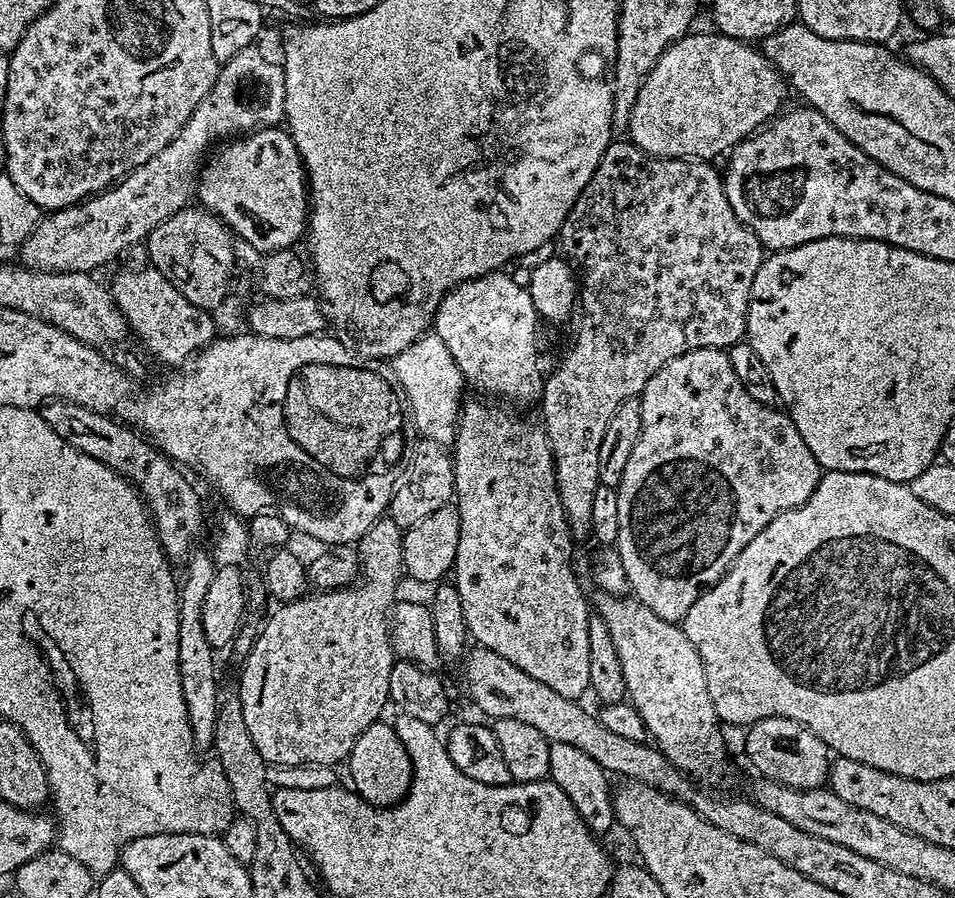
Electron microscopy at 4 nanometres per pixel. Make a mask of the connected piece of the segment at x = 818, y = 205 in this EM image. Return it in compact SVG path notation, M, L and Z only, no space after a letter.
M808 106L808 132L804 132L804 116L783 116L783 114L780 114L767 127L768 136L763 136L760 131L756 132L760 137L760 140L756 140L756 144L760 144L760 152L756 152L756 144L746 144L740 140L740 152L744 152L744 156L736 156L736 176L730 176L725 172L722 176L723 190L734 214L741 223L756 232L765 249L779 250L805 247L805 245L815 240L850 240L848 244L886 242L893 250L906 249L908 244L900 244L900 212L932 212L932 194L921 188L914 187L912 183L908 183L905 179L898 178L894 173L886 171L878 162L874 162L874 158L866 155L857 144L852 144L848 138L843 137L827 121L827 118L820 112L816 112L812 107Z

